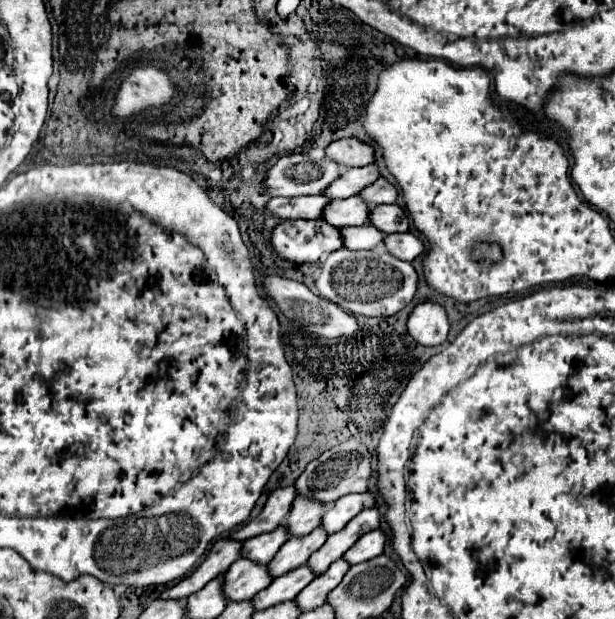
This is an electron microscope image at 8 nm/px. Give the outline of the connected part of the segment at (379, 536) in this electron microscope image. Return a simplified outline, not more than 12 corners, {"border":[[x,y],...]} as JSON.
{"border":[[382,529],[362,535],[344,557],[356,565],[382,555]]}

